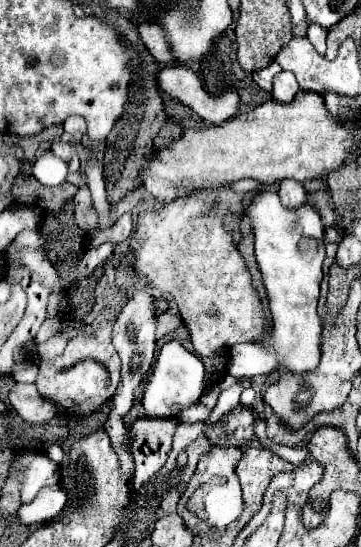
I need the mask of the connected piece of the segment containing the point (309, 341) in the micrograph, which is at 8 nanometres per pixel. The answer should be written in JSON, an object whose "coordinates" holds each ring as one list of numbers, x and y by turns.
{"coordinates":[[274,192,252,196,244,214,252,222,256,260,260,264,272,314,272,330,266,338,250,344,234,344,230,350,228,372,234,378,254,378,286,368,294,374,312,372,320,362,322,320,316,312,322,262,324,262,324,228,320,214,308,204,296,210,284,208]]}

